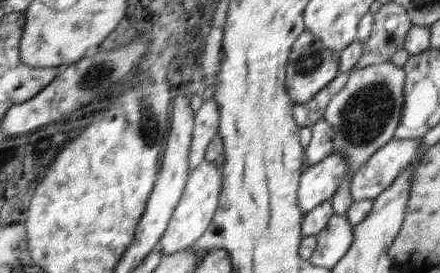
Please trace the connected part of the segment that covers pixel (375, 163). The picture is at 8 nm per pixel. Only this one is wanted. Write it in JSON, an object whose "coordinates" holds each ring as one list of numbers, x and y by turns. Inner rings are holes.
{"coordinates":[[420,139,393,140,370,158,351,180,352,201,376,199,397,180,407,166,421,156]]}

